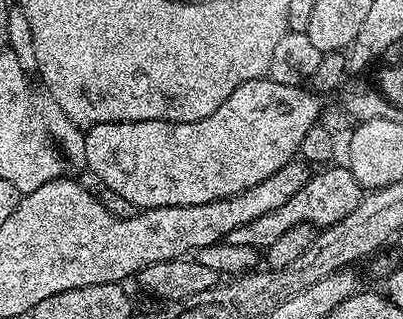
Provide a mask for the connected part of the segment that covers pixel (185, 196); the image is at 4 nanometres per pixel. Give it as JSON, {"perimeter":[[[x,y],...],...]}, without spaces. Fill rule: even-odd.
{"perimeter":[[[263,78],[246,80],[208,118],[199,120],[149,120],[148,122],[112,122],[92,124],[85,129],[87,150],[85,167],[94,171],[99,185],[116,190],[140,210],[164,206],[196,206],[243,192],[256,182],[264,182],[268,174],[276,174],[280,166],[298,156],[300,142],[313,124],[319,123],[324,104],[313,91],[302,86],[284,86]]]}

